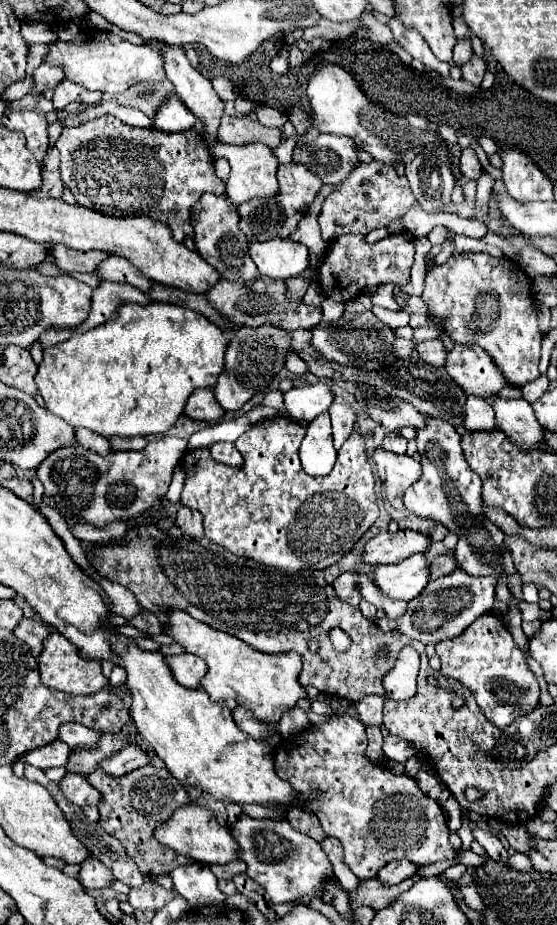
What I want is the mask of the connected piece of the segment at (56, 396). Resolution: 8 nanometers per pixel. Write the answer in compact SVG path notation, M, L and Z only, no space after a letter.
M149 302L147 306L121 306L117 318L99 324L91 332L73 334L69 340L43 350L43 362L35 376L45 408L71 426L89 428L105 438L109 436L159 436L165 434L181 416L193 390L217 384L223 372L229 340L223 330L203 314L175 304Z

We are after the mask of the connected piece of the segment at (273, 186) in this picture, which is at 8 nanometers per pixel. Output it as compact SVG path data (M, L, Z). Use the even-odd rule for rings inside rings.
M217 142L211 148L211 154L215 158L227 158L231 164L231 174L227 180L227 196L233 200L233 204L243 204L247 200L253 198L269 198L269 196L277 196L279 194L279 182L277 182L277 168L279 168L279 160L273 154L271 148L267 148L265 144L259 142L251 142L251 144L243 144L243 146L231 146L231 144L223 144Z

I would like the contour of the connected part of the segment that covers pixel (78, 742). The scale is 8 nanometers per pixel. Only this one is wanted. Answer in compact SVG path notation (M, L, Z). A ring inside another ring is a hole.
M63 724L63 728L59 730L59 740L67 742L71 750L75 748L95 748L95 744L99 744L99 730L93 728L85 728L81 724Z

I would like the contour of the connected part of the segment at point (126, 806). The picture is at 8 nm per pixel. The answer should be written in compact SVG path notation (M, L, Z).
M149 764L121 778L113 778L103 774L101 770L95 770L91 776L87 776L87 782L101 792L101 802L97 806L101 814L99 818L101 828L111 836L115 836L125 846L127 854L135 860L135 864L141 868L143 874L147 876L169 874L171 870L193 862L191 858L179 856L171 848L159 844L153 836L153 830L159 824L163 824L165 818L171 818L175 808L189 802L189 794L185 792L183 784L179 784L179 780L175 780L165 766Z

